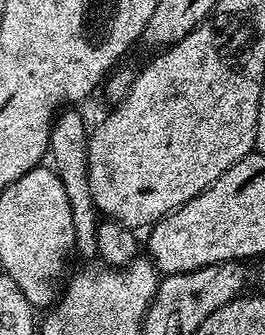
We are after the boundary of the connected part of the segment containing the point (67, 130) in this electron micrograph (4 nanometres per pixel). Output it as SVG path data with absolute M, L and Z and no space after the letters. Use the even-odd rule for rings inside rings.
M68 107L57 116L52 123L52 134L48 140L47 156L52 157L51 168L62 179L62 187L66 187L66 199L70 199L70 215L74 215L75 252L84 257L97 256L98 247L98 214L92 204L90 183L88 182L88 138L89 126L84 126L84 117L79 108Z

